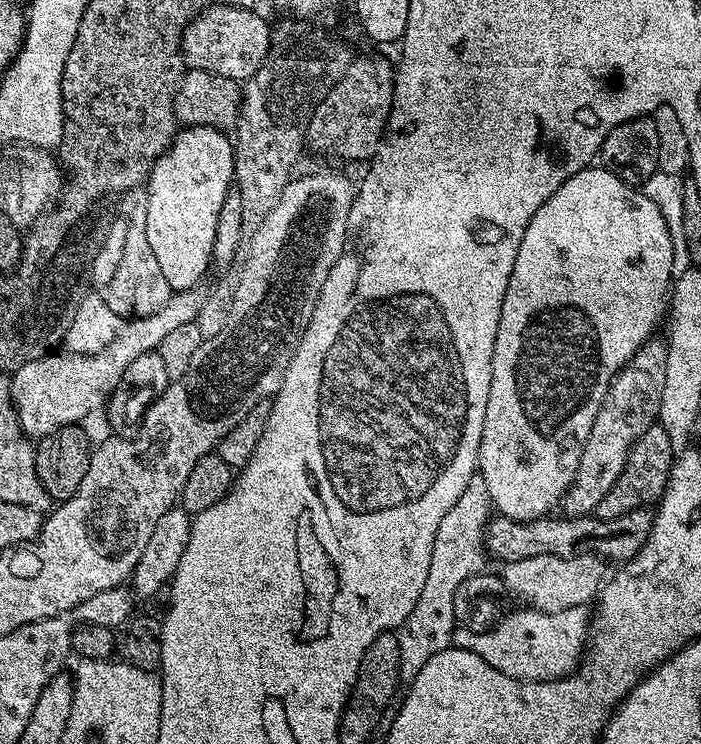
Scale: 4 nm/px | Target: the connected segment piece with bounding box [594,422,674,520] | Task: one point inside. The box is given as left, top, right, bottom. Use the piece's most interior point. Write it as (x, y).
(643, 481)

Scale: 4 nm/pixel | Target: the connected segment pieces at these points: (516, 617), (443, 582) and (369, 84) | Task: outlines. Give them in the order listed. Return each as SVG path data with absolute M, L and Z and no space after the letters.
M574 606L570 610L558 610L558 614L546 614L531 610L520 611L524 612L512 612L505 620L504 617L497 619L496 624L484 633L460 630L454 640L455 647L478 654L478 658L483 658L485 662L490 662L490 666L502 670L502 674L510 674L510 678L561 680L564 676L573 675L577 671L578 661L586 652L586 637L590 623L589 609L585 606Z
M477 474L470 478L466 490L458 497L458 502L446 510L446 518L438 522L438 534L434 534L434 550L430 554L430 570L426 574L426 586L422 586L422 594L418 594L418 602L414 602L414 610L405 618L398 629L398 646L400 647L400 678L410 682L442 650L453 643L452 631L458 624L454 614L454 594L458 594L458 586L466 582L466 578L485 571L486 549L484 546L484 530L493 515L492 499L486 490L484 477Z
M384 56L349 59L346 74L342 74L330 94L318 102L310 118L306 133L307 147L325 152L328 156L341 156L344 160L371 161L388 128L395 81L393 61L388 61Z

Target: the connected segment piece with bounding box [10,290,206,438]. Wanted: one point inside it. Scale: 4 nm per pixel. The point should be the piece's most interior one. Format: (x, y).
(64, 387)

